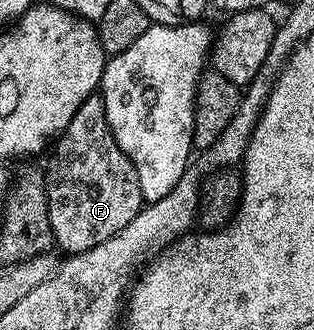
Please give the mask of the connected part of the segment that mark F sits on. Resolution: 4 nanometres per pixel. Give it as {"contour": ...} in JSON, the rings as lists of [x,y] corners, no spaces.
{"contour":[[[94,93],[84,100],[79,110],[73,115],[71,122],[54,144],[55,150],[50,158],[44,187],[46,190],[46,205],[48,206],[49,225],[52,226],[55,245],[62,248],[67,255],[83,253],[100,242],[114,237],[120,230],[128,226],[145,200],[140,191],[140,180],[131,159],[124,154],[116,144],[115,135],[108,126],[107,115],[104,114],[104,104],[101,95]]]}

